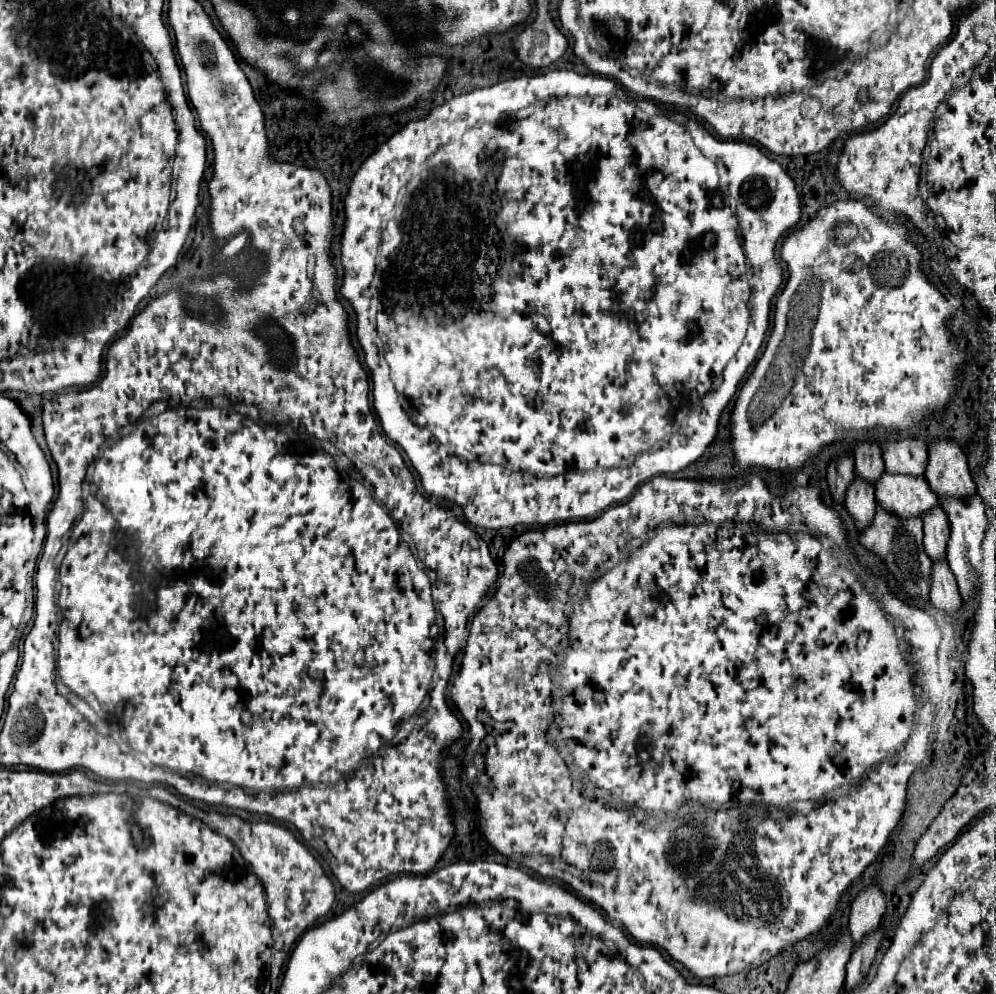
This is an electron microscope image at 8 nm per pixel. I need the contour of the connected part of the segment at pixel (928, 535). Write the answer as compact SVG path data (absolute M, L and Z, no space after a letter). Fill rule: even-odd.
M934 506L934 510L928 510L924 516L924 548L926 554L936 558L946 558L946 542L950 538L950 526L944 510L940 506Z

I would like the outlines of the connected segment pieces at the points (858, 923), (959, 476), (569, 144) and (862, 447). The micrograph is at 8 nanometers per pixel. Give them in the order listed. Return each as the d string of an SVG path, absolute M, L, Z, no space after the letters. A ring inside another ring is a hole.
M868 886L858 894L858 898L852 904L848 922L848 934L852 936L854 946L858 946L866 934L874 932L880 926L884 912L886 900L878 886Z
M934 440L928 444L928 464L924 476L938 498L976 494L966 454L954 440Z
M562 69L562 70L550 70L550 71L547 71L547 72L546 72L546 74L536 74L536 76L520 76L520 78L508 78L508 80L502 80L502 82L498 82L498 84L494 84L494 86L488 86L488 88L480 88L480 90L472 90L472 92L468 92L468 94L462 94L462 96L456 96L456 98L452 98L452 100L448 100L448 102L444 102L444 104L442 104L442 106L436 106L436 108L434 108L434 110L432 110L432 112L430 112L430 114L428 114L428 116L426 116L426 118L416 118L416 120L412 120L412 122L408 122L408 124L406 124L406 126L404 126L404 128L402 128L402 130L398 130L398 132L396 132L396 134L394 134L394 136L392 136L392 138L388 138L388 140L386 140L386 142L384 142L384 144L380 144L380 146L378 146L378 148L376 148L376 150L374 150L374 151L373 151L373 150L372 150L372 154L370 154L370 156L368 156L368 158L366 158L366 160L364 160L364 162L362 162L362 166L360 166L360 168L358 168L358 172L356 172L356 174L354 174L354 178L352 178L352 184L350 184L350 188L348 188L348 194L346 194L346 198L344 198L344 216L346 216L346 218L344 218L344 230L342 230L342 238L340 238L340 260L342 260L342 270L344 270L344 276L342 276L342 286L340 286L340 294L342 294L342 296L344 296L344 298L346 298L346 300L348 300L348 302L350 302L350 304L352 304L352 308L354 308L354 312L356 312L356 322L358 322L358 324L356 324L356 338L358 338L358 342L360 342L360 346L362 346L362 350L364 350L364 362L366 362L366 366L368 366L368 368L370 368L370 376L372 376L372 384L374 384L374 390L372 390L372 394L374 394L374 410L376 410L376 414L378 414L378 418L380 418L380 424L382 424L382 430L384 430L384 432L386 432L386 436L388 436L388 438L390 438L390 440L394 440L394 442L396 442L396 444L400 444L400 446L402 446L402 448L404 448L404 452L406 452L406 456L408 456L408 460L410 460L410 464L412 464L412 468L414 468L414 470L416 470L416 472L418 472L418 476L420 476L420 482L422 482L422 486L424 486L424 490L426 490L426 494L428 494L428 496L432 496L432 498L436 498L436 500L446 500L446 502L452 502L452 504L458 504L458 506L462 506L462 510L464 510L464 516L466 516L466 520L468 520L468 522L470 522L470 524L474 524L474 526L480 526L480 528L512 528L512 526L518 526L518 524L528 524L528 526L532 526L532 524L542 524L542 526L546 526L546 524L550 524L550 522L566 522L566 520L590 520L590 518L594 518L594 516L598 516L598 514L600 514L600 512L602 512L602 510L606 510L606 508L610 508L610 506L612 506L612 504L620 504L620 502L626 502L626 500L628 500L628 498L630 498L630 496L632 496L632 494L634 494L634 492L636 492L636 490L638 490L638 486L640 486L640 484L644 484L644 482L646 482L646 480L650 480L650 478L654 478L654 476L662 476L662 474L676 474L676 472L680 472L680 470L682 470L682 468L686 468L686 466L690 466L690 464L692 464L692 462L696 462L696 460L698 460L698 458L700 458L700 456L702 456L702 454L704 454L704 450L706 450L706 448L708 448L708 446L710 446L710 442L712 442L712 440L714 440L714 438L716 438L716 434L718 434L718 420L720 420L720 414L722 414L722 410L724 410L724 408L726 408L726 406L728 406L728 402L730 402L730 400L732 400L732 396L734 396L734 394L736 394L736 388L738 388L738 384L740 384L740 382L742 382L742 378L744 378L744 374L746 374L746 372L748 372L748 368L750 368L750 364L752 364L752 362L754 362L754 360L756 360L756 356L758 356L758 352L760 352L760 346L762 346L762 342L764 342L764 334L766 334L766 330L768 330L768 322L770 322L770 302L772 302L772 298L774 298L774 294L776 294L776 292L778 292L778 288L780 288L780 284L782 284L782 268L780 268L780 264L778 264L778 260L776 260L776 256L774 256L774 248L776 248L776 242L778 242L778 238L780 238L780 236L782 236L782 234L784 234L784 232L786 232L786 230L790 230L790 228L792 228L792 226L796 226L796 224L798 224L798 222L800 222L800 216L802 216L802 212L800 212L800 206L802 206L802 204L800 204L800 196L798 196L798 192L796 192L796 184L794 184L794 180L792 180L792 176L788 176L788 174L786 174L786 172L784 172L784 168L782 168L782 166L780 166L780 164L778 164L778 162L774 162L774 160L770 160L770 158L768 158L768 156L764 156L764 154L762 154L762 152L760 152L760 150L758 150L758 148L756 148L756 146L754 146L754 144L746 144L746 142L742 142L742 140L716 140L716 138L714 138L714 136L712 136L712 134L710 134L710 132L706 132L706 128L704 128L704 126L702 126L702 124L698 124L698 121L697 121L697 120L695 120L695 119L690 119L690 118L688 118L688 117L687 117L687 116L685 116L685 115L684 115L684 114L683 114L683 113L680 113L680 112L673 112L673 114L672 114L672 115L670 115L670 116L664 116L664 114L652 114L652 116L648 116L648 114L646 114L646 112L644 112L644 110L642 110L642 108L640 108L640 106L638 106L638 104L636 104L636 102L634 102L634 98L630 98L630 96L628 96L628 94L624 94L624 92L618 92L618 86L616 86L616 84L614 84L614 82L612 82L612 80L608 80L608 78L602 78L602 76L599 76L599 75L594 75L594 74L589 74L589 75L581 75L581 74L578 74L578 73L577 73L577 72L575 72L575 71L573 71L573 70L567 70L567 69ZM670 117L680 117L680 118L681 118L681 117L682 117L682 119L684 119L684 122L685 122L685 126L682 126L682 124L678 124L678 122L676 122L676 120L672 120L672 118L670 118ZM720 182L721 182L721 183L722 183L722 185L723 185L723 186L725 186L725 187L726 187L726 188L727 188L727 187L728 187L728 188L730 188L730 192L728 192L728 194L730 194L730 196L728 196L728 198L730 198L730 204L732 204L732 202L734 202L734 210L736 210L736 216L734 216L734 214L732 214L732 210L730 210L730 206L728 206L728 202L726 202L726 196L724 196L724 194L722 194L722 190L720 190ZM394 206L396 206L396 222L400 222L400 223L401 223L401 220L402 220L402 231L401 231L401 229L400 229L400 243L401 243L401 241L402 241L402 246L400 246L400 250L398 250L398 260L396 260L396 262L398 262L398 272L386 272L386 270L382 270L382 272L380 272L380 274L376 274L376 270L378 270L378 260L380 260L380 254L386 254L386 246L384 246L384 240L382 240L382 222L386 222L386 224L388 224L388 220L392 220L392 218L388 218L388 214L390 214L390 212L392 212L392 210L394 210ZM700 396L702 396L702 400L700 400L700 404L698 404L698 406L696 406L696 408L694 408L694 410L690 410L690 414L688 414L688 416L686 416L686 420L682 420L682 422L680 422L680 428L678 428L678 432L674 432L674 434L672 434L672 436L670 436L670 426L672 426L672 412L680 412L680 408L678 408L678 404L676 404L676 402L682 402L682 404L688 404L688 406L692 406L692 404L696 404L696 400L698 400L698 398L700 398ZM564 472L568 472L568 478L550 478L550 476L558 476L558 474L564 474Z
M856 442L854 444L854 458L856 458L856 474L864 480L876 482L884 470L882 450L878 442Z

